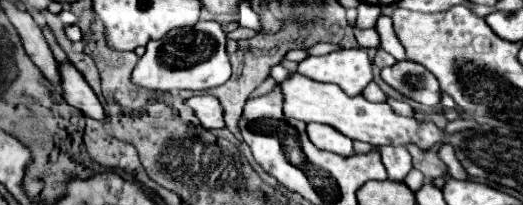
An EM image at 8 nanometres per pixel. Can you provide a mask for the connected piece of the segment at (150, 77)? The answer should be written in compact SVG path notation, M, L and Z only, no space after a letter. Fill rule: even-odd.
M198 22L194 28L170 30L160 40L150 40L146 54L132 70L132 82L148 90L208 90L230 78L226 34L218 22Z

